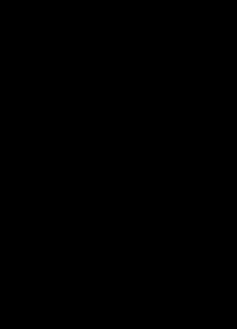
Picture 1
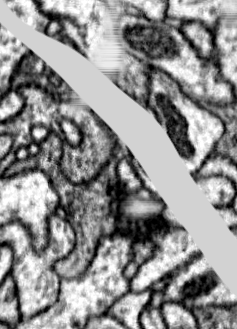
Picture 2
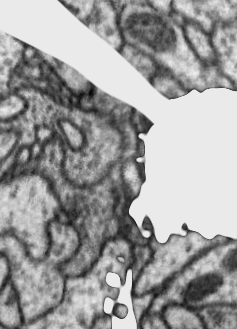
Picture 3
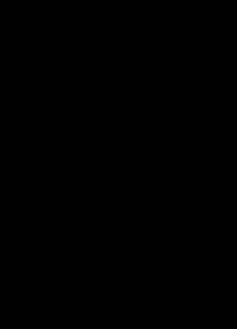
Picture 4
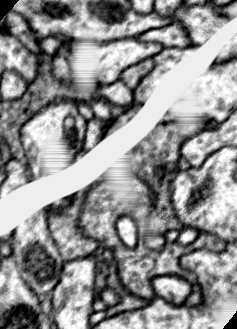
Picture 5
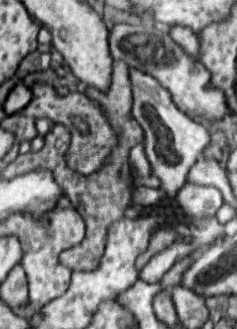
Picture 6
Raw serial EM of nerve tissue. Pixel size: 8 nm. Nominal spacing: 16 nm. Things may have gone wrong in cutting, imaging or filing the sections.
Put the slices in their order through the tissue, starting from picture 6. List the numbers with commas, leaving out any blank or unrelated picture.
6, 2, 3, 5

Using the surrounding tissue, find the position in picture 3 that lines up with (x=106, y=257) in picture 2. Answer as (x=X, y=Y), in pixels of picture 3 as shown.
(x=110, y=258)

